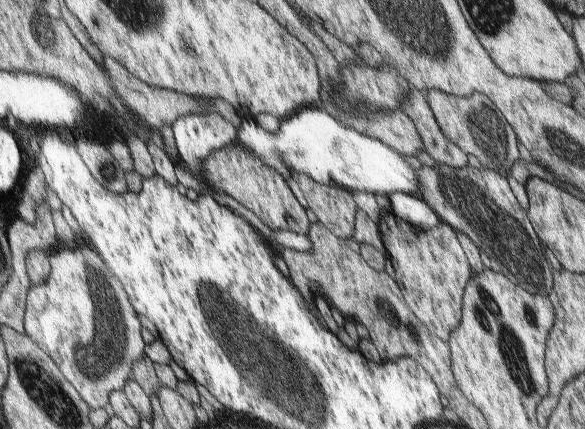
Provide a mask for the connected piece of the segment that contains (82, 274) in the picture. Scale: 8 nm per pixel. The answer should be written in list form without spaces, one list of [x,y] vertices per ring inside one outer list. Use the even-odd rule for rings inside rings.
[[[88,243],[86,248],[72,244],[63,246],[58,252],[51,254],[52,272],[47,280],[36,279],[43,285],[35,285],[29,293],[27,307],[27,334],[29,334],[51,356],[62,370],[62,377],[69,378],[77,386],[79,393],[93,409],[105,409],[113,412],[111,393],[126,389],[133,377],[134,366],[145,357],[145,339],[143,339],[143,323],[139,319],[139,311],[130,299],[130,295],[121,279],[115,279],[115,273],[107,265],[105,259]]]

